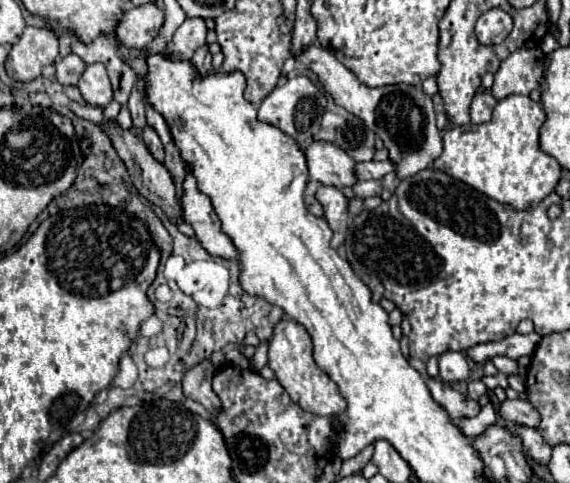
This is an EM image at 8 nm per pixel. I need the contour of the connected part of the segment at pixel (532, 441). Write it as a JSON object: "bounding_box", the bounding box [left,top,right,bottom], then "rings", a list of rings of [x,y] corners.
{"bounding_box":[517,426,553,466],"rings":[[[517,426],[517,434],[523,440],[523,450],[527,456],[531,456],[537,464],[547,466],[549,464],[549,454],[553,452],[551,446],[545,446],[541,432],[533,430],[533,428],[525,428],[525,426]]]}

